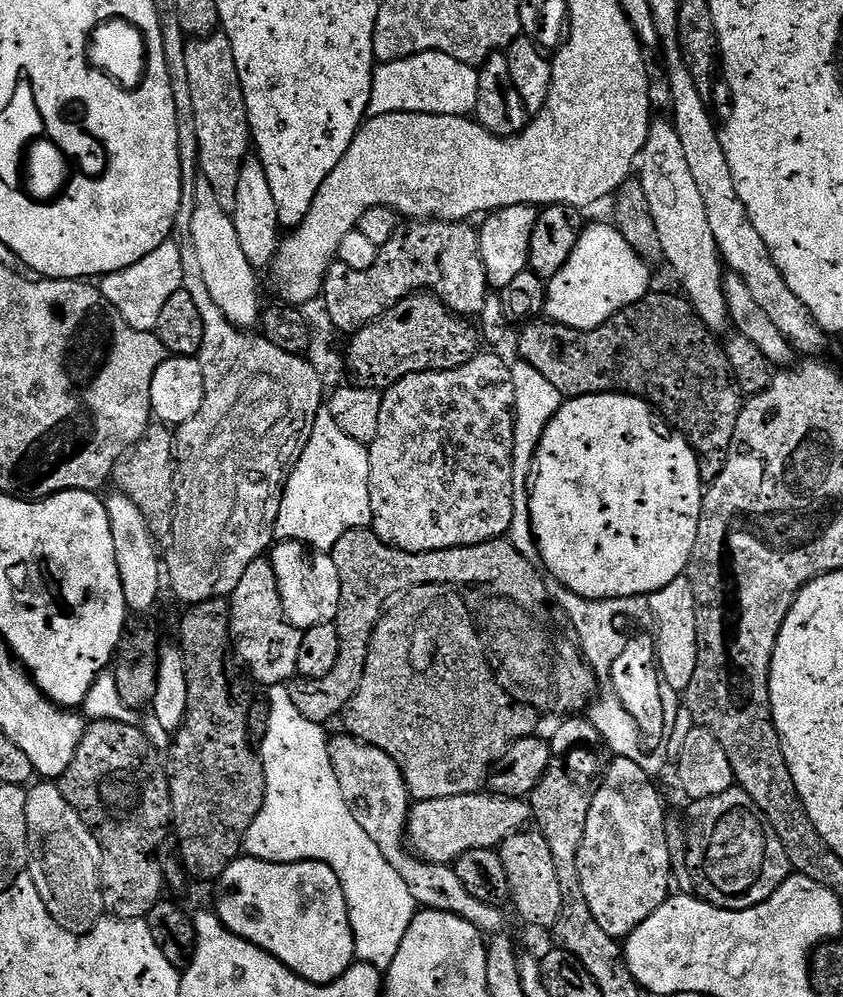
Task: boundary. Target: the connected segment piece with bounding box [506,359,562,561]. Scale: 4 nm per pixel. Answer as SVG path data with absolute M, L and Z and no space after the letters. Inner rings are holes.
M517 359L511 365L512 381L514 382L514 518L510 521L510 530L506 539L526 559L535 561L538 553L536 550L536 536L532 532L532 519L530 518L530 481L532 478L532 459L536 456L538 442L542 442L542 434L546 426L558 414L562 397L552 383L534 370L527 360ZM516 363L516 364L515 364Z

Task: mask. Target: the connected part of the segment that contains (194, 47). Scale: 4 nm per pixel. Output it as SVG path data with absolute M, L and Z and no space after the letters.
M224 31L187 41L186 75L190 77L190 98L194 102L194 122L198 130L198 172L210 182L218 202L231 210L238 194L238 174L242 174L242 166L250 156L252 134L238 78L238 62L234 62L234 46L230 46L230 38Z

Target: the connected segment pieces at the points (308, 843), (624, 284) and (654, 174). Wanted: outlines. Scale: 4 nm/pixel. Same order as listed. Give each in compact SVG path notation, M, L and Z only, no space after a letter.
M288 684L271 685L267 692L272 705L268 708L264 745L258 748L258 755L264 762L266 794L262 810L254 818L250 830L246 830L243 851L275 864L317 860L330 866L330 870L338 874L338 882L342 882L346 894L356 960L381 970L388 969L390 962L394 962L398 946L402 946L402 938L406 938L406 930L410 930L410 922L417 914L416 900L421 909L434 908L466 918L466 922L473 924L479 932L503 933L504 916L497 905L478 902L478 898L471 896L452 866L425 864L406 847L410 797L394 758L347 734L339 734L328 744L325 725L310 722L310 718L300 713L290 698Z
M589 223L578 238L578 246L574 246L574 254L570 254L570 262L558 270L553 280L547 281L547 300L543 311L547 319L555 320L568 328L577 328L589 332L592 328L602 326L614 314L618 314L626 306L638 302L647 296L652 284L653 269L631 248L619 230L611 223Z
M653 119L646 146L638 161L638 179L642 189L646 190L647 201L650 202L655 229L658 230L662 242L664 264L676 271L676 276L684 287L683 295L698 314L698 318L702 318L704 325L713 334L724 331L727 333L730 319L725 307L726 265L720 259L716 239L710 230L710 221L706 219L706 205L702 202L698 185L694 182L694 174L690 174L686 153L682 150L678 130L672 125L671 119Z

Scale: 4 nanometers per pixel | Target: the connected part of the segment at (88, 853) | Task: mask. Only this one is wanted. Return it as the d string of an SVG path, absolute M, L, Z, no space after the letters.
M36 782L27 789L26 826L28 827L28 867L27 875L31 876L34 886L38 886L38 894L42 894L42 902L46 902L46 910L66 930L77 934L91 932L96 923L105 915L104 891L100 881L102 866L102 850L98 846L98 838L86 826L86 822L70 806L70 802L62 794L62 790L52 782Z

